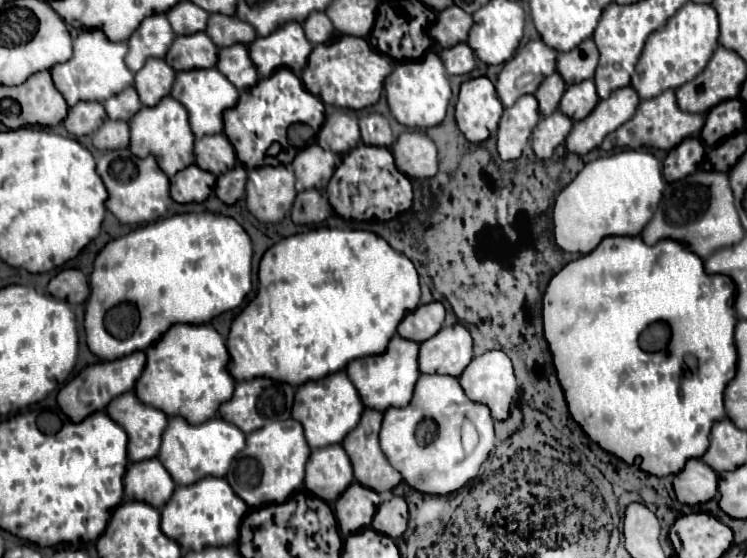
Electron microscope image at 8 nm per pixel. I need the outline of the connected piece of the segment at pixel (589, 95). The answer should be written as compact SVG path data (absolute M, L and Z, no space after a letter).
M587 79L587 81L581 81L581 83L567 87L567 91L563 93L559 109L567 117L571 117L573 121L581 121L593 111L593 107L597 103L599 103L599 97L595 93L595 85L591 79Z

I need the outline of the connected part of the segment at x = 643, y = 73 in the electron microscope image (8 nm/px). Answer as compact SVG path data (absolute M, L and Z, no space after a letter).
M685 3L667 23L663 29L649 35L643 53L639 57L639 63L635 65L635 73L631 77L631 85L637 91L641 99L653 99L655 95L677 89L683 83L695 79L707 61L711 59L719 37L719 25L717 25L717 13L711 5L701 3Z

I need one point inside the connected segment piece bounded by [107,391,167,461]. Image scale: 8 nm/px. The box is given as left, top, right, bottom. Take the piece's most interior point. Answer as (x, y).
(144, 425)

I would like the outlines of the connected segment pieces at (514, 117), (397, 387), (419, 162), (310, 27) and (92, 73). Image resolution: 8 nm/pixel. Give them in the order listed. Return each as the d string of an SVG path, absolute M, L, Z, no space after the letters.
M523 95L513 107L503 111L497 133L497 151L503 161L521 157L521 151L527 145L539 117L535 95Z
M393 335L385 353L363 357L363 359L353 359L347 365L347 369L345 369L347 377L351 379L351 383L359 391L365 407L385 411L387 407L405 407L411 401L413 387L419 379L417 351L419 351L419 345L415 341Z
M421 131L401 133L391 147L395 165L407 177L425 179L437 173L437 147Z
M321 11L311 13L311 15L305 19L303 29L305 29L305 35L307 35L307 39L309 39L311 45L325 43L325 41L329 41L329 39L335 35L335 29L331 27L331 21L329 21L327 15L321 13Z
M81 31L73 41L73 57L67 63L59 63L51 69L55 87L67 99L69 107L73 107L79 101L103 103L111 95L133 85L133 73L125 65L125 55L125 41L113 43L101 31Z

